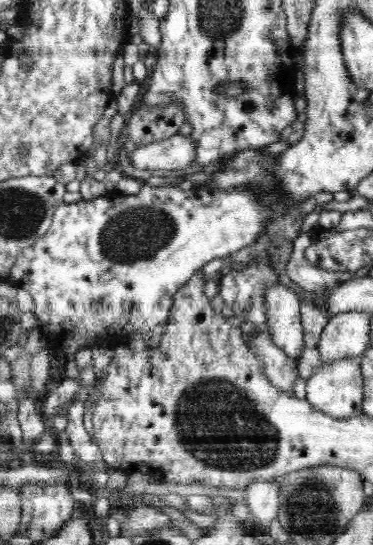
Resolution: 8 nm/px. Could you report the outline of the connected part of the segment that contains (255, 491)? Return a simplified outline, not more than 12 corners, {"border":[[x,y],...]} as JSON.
{"border":[[260,481],[244,488],[254,527],[277,517],[279,483]]}

